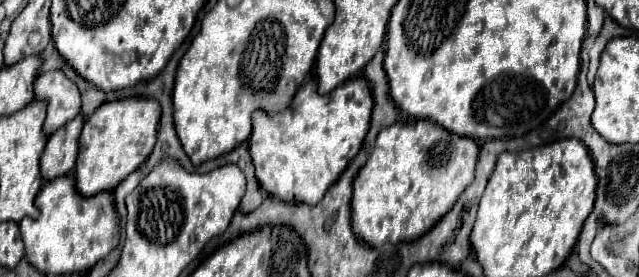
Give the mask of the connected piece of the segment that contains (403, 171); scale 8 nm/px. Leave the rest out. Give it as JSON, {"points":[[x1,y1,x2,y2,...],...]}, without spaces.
{"points":[[403,120,387,126,379,132,375,148,353,180,351,218,355,236,373,248,381,248,385,242,411,242,431,230,457,202,465,188,473,182,473,172,479,156,479,144,473,138,457,136,439,128,431,120]]}

